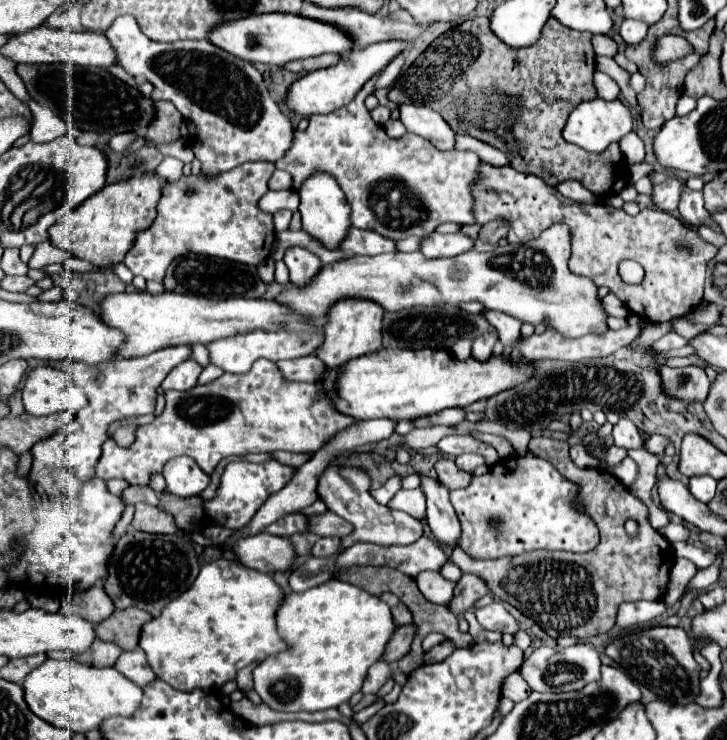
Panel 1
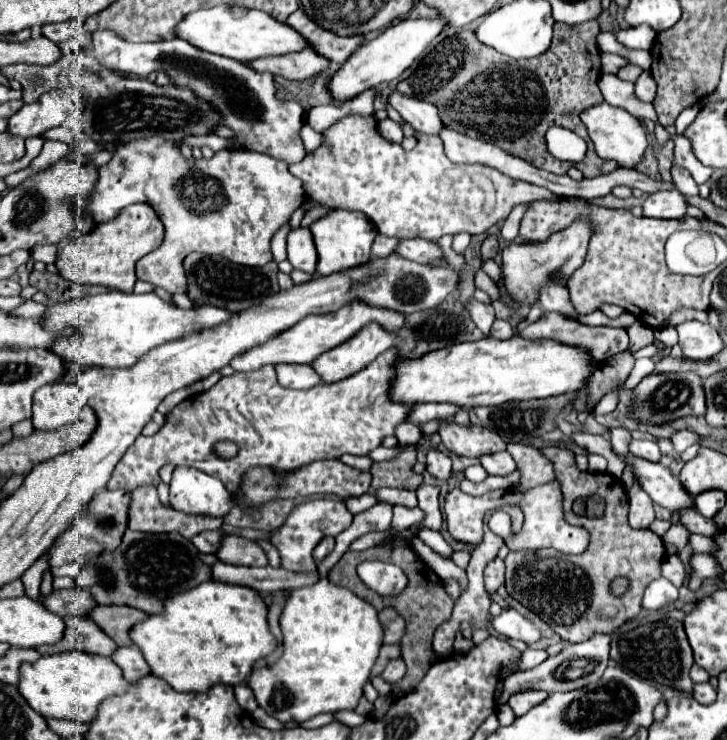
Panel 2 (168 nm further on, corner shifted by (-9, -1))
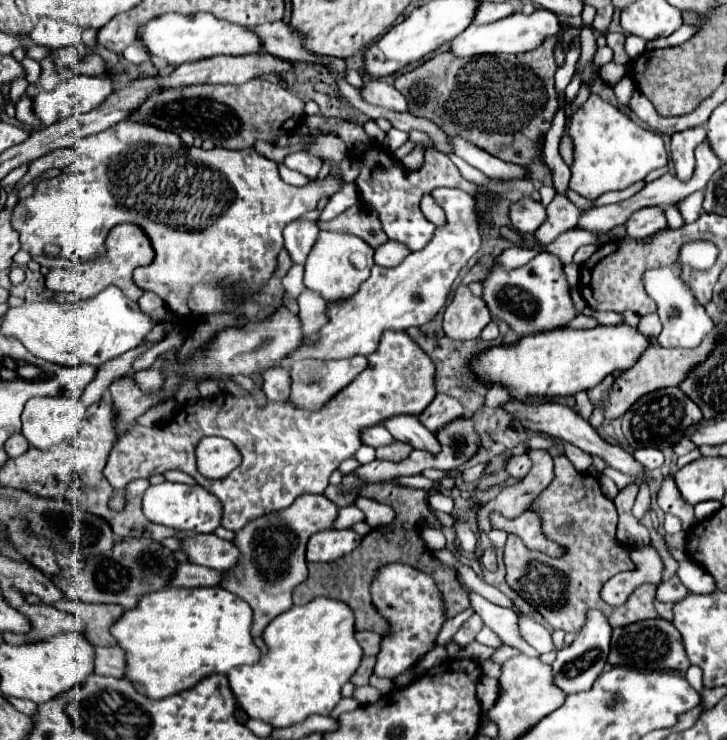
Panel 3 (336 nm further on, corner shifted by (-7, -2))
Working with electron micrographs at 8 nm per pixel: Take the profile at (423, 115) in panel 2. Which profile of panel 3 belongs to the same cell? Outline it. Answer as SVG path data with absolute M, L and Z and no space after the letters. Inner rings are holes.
M367 80L361 94L367 102L375 106L381 106L393 112L409 112L409 104L405 96L399 90L395 90L395 86L385 84L383 80Z

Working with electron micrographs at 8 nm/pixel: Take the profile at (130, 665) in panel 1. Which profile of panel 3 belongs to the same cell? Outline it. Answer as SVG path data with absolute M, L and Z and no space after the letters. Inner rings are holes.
M119 646L113 648L95 648L95 674L99 676L113 676L125 678L127 672L127 658L125 650Z

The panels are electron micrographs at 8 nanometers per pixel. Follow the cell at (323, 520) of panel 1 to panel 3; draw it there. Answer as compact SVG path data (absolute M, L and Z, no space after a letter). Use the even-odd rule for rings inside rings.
M303 494L289 508L257 518L237 532L237 538L233 542L241 546L243 560L227 572L221 588L231 590L253 608L253 636L261 636L275 616L293 606L293 590L309 576L305 564L307 542L315 532L331 530L337 514L339 508L323 494Z

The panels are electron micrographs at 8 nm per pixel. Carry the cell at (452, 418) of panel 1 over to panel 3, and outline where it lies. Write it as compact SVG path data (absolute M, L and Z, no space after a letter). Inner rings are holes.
M375 426L375 428L367 428L367 432L363 432L363 444L369 444L369 446L383 446L383 444L389 444L393 442L393 436L389 434L389 430L385 430L385 426Z

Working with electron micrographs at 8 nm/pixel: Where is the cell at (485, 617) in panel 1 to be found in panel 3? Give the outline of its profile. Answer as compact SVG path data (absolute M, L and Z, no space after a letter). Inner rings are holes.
M519 614L519 634L523 636L525 642L529 642L537 652L551 652L553 650L553 640L551 632L537 624L533 618Z

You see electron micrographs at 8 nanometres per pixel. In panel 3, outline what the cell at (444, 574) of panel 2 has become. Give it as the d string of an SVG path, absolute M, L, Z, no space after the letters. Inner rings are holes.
M469 592L469 602L471 602L471 608L483 618L485 626L489 626L499 638L503 638L505 644L519 648L527 656L539 656L539 652L535 648L531 648L529 644L525 644L523 638L519 636L517 614L511 608L497 606L497 604L485 600L483 596L475 594L475 592Z

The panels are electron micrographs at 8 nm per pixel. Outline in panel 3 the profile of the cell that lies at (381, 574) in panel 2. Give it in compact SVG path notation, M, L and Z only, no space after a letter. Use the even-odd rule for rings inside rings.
M391 562L377 568L371 582L371 596L379 614L391 624L391 636L383 638L381 652L377 654L375 674L393 680L435 646L435 636L445 622L441 594L431 576L407 564Z

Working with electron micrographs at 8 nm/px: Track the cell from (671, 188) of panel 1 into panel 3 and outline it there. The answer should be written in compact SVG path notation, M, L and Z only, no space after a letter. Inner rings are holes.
M647 206L633 212L627 220L627 234L631 238L645 238L663 230L667 226L667 218L661 206Z

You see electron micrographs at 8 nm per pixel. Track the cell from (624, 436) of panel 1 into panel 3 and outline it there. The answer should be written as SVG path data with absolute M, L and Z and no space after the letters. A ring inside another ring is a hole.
M637 448L633 452L633 458L637 462L641 462L647 470L655 470L663 464L663 452L661 450L655 450L655 448Z

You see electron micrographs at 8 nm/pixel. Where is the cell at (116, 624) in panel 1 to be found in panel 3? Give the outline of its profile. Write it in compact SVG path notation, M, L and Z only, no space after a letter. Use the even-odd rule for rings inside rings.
M75 600L57 602L55 608L73 614L85 624L85 638L91 640L95 646L115 646L117 640L111 636L109 628L121 618L125 612L123 606L117 604L85 604Z

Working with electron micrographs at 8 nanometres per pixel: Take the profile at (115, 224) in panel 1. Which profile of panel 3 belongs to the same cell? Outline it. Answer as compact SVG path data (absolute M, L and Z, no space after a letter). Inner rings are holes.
M125 222L125 224L119 224L119 226L111 228L111 232L109 232L109 236L105 240L105 252L99 258L91 258L87 262L73 264L71 268L53 268L53 270L49 270L49 274L45 278L45 284L47 284L49 290L55 290L55 292L73 292L79 298L93 298L105 286L113 284L113 286L119 286L127 298L137 300L143 290L139 286L135 286L131 274L133 274L133 270L137 266L151 264L153 262L153 254L155 252L153 252L151 240L143 232L143 228L139 228L137 224Z

